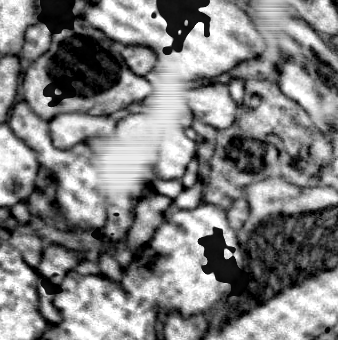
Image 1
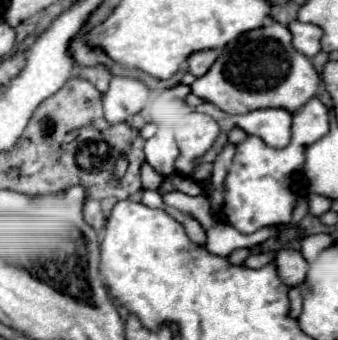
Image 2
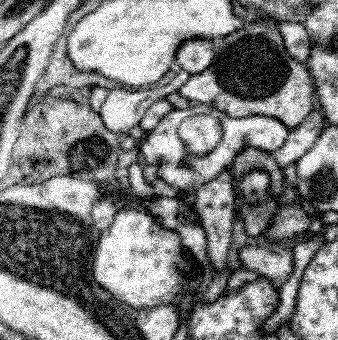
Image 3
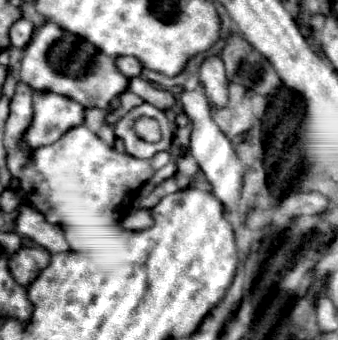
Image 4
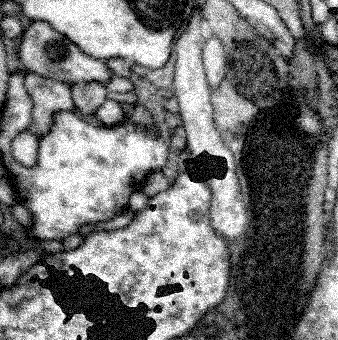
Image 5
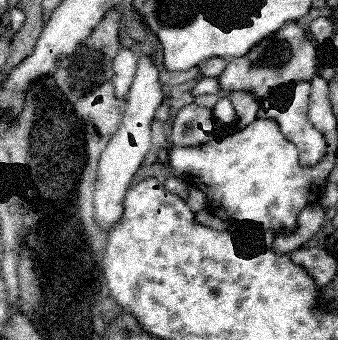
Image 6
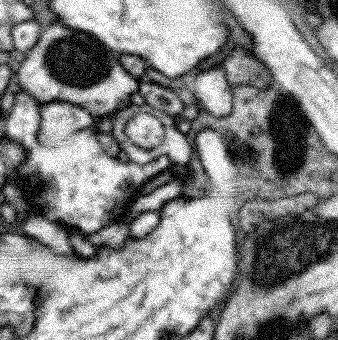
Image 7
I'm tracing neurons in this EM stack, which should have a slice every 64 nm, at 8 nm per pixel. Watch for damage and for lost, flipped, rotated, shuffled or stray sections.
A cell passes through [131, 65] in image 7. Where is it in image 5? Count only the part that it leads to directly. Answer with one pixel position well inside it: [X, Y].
[117, 66]

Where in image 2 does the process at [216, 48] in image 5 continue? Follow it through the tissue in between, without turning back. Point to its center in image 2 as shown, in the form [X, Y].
[127, 97]

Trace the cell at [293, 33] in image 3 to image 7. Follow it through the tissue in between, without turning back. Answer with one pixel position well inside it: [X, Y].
[24, 34]

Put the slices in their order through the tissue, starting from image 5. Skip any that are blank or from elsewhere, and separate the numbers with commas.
5, 6, 4, 7, 2, 1, 3

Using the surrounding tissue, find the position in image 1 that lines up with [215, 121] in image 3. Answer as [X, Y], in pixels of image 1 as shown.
[122, 121]

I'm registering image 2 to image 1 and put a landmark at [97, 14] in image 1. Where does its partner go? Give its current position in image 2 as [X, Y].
[240, 14]

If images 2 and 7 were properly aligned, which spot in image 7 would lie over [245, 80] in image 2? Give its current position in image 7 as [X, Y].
[92, 80]

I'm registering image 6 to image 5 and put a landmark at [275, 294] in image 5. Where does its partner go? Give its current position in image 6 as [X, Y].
[62, 294]

